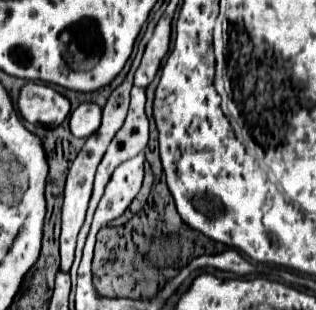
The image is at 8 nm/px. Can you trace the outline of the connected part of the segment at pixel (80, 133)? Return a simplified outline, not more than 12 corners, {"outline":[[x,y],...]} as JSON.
{"outline":[[79,104],[69,116],[71,134],[89,138],[101,124],[97,104]]}

